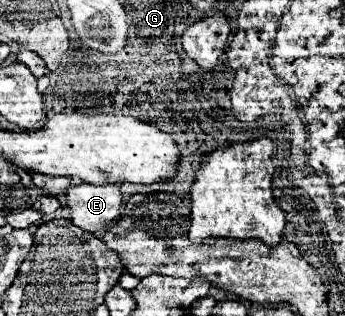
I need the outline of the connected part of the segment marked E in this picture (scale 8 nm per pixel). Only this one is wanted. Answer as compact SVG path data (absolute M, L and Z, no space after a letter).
M79 183L67 191L67 207L73 211L73 225L93 235L105 233L119 217L119 185Z

